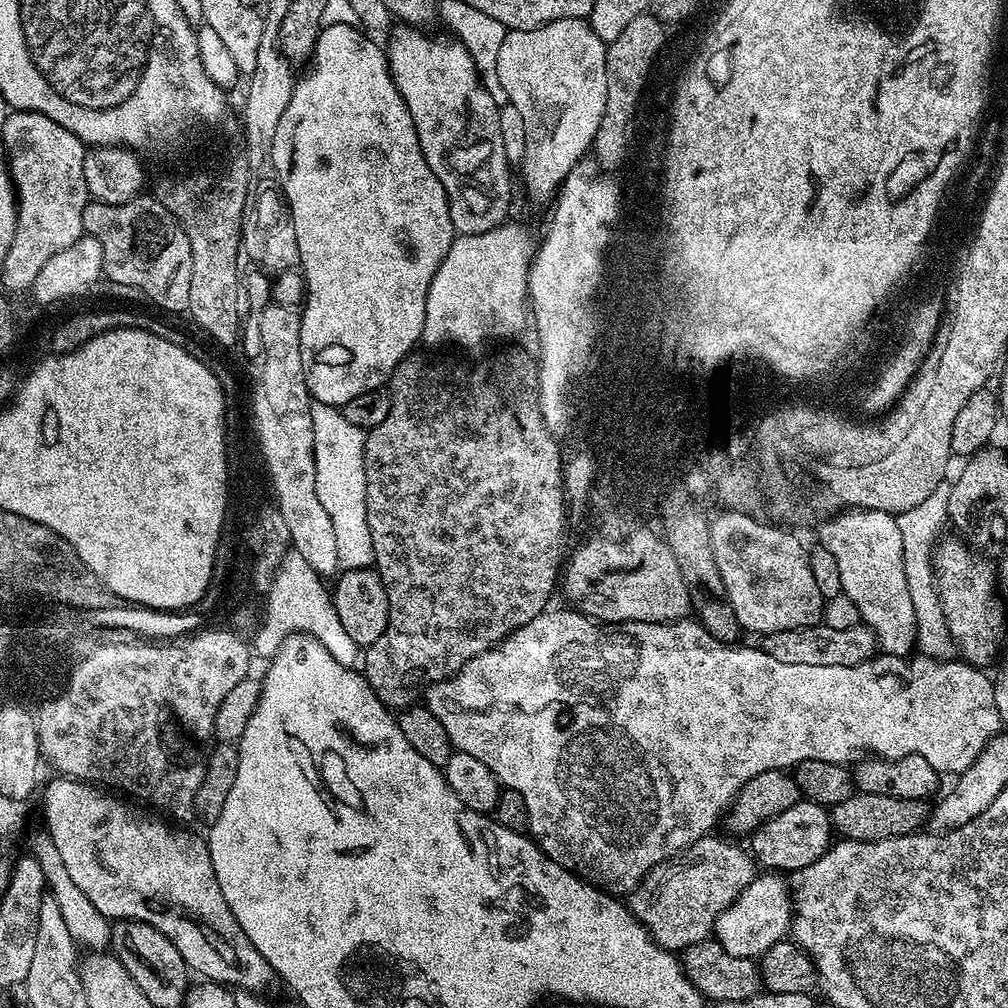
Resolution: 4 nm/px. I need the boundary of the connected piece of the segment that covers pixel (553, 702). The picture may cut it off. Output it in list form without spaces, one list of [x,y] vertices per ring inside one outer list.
[[[553,607],[551,610],[540,612],[533,620],[526,622],[526,626],[514,630],[505,640],[501,640],[495,648],[490,648],[482,654],[478,654],[475,660],[466,662],[464,668],[455,672],[447,680],[439,680],[436,684],[431,685],[427,689],[428,700],[426,700],[426,707],[434,714],[434,718],[438,718],[438,722],[442,722],[442,726],[446,726],[446,734],[450,734],[450,742],[455,751],[474,754],[474,758],[478,758],[478,762],[482,762],[482,766],[489,768],[504,788],[518,790],[518,794],[522,794],[522,799],[526,801],[526,814],[528,815],[527,835],[536,841],[536,844],[542,849],[544,854],[554,862],[558,862],[558,866],[570,870],[576,876],[584,879],[586,883],[593,884],[594,887],[599,888],[602,892],[607,892],[609,896],[615,896],[617,898],[631,896],[632,891],[640,885],[642,878],[651,868],[664,863],[666,860],[679,857],[681,855],[680,851],[683,848],[684,851],[691,849],[695,840],[700,840],[701,837],[709,835],[715,829],[712,827],[715,824],[719,825],[721,823],[722,817],[731,808],[732,801],[736,799],[736,795],[742,790],[742,786],[746,786],[746,782],[750,782],[750,778],[754,778],[758,774],[766,774],[766,770],[774,770],[775,768],[788,770],[807,760],[847,765],[849,763],[848,759],[851,756],[857,755],[856,757],[859,757],[861,754],[871,754],[872,756],[883,756],[885,760],[900,760],[904,756],[921,756],[922,758],[926,758],[926,762],[930,762],[930,766],[934,766],[937,774],[945,774],[944,772],[959,774],[965,772],[972,765],[974,760],[978,758],[978,754],[982,754],[986,742],[990,742],[990,738],[994,738],[1002,728],[998,706],[995,705],[993,677],[991,675],[988,677],[986,674],[987,671],[983,667],[976,667],[960,658],[935,660],[929,656],[916,654],[911,658],[888,656],[884,658],[881,664],[876,664],[877,661],[871,659],[861,664],[855,664],[854,666],[806,666],[804,663],[799,662],[778,662],[778,658],[770,658],[770,654],[766,654],[763,647],[760,646],[756,646],[756,648],[740,648],[741,645],[739,643],[723,644],[718,638],[712,637],[703,625],[692,618],[685,618],[671,624],[655,624],[654,622],[605,624],[601,621],[593,620],[592,617],[575,611],[571,607],[563,607],[556,609]]]

